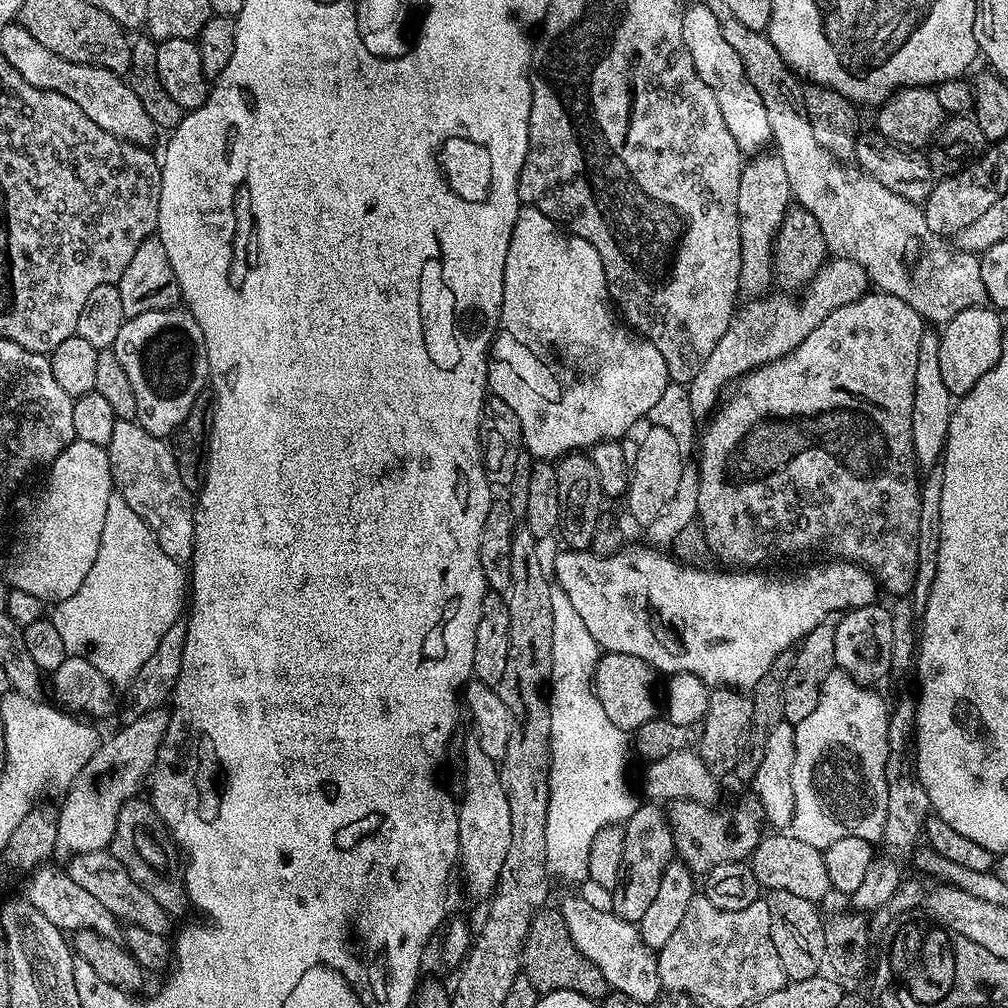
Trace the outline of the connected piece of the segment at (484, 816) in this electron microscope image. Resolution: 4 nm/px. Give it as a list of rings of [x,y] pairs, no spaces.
[[[474,738],[464,744],[464,801],[458,804],[458,838],[458,872],[464,875],[464,888],[470,899],[487,901],[496,890],[506,850],[510,850],[510,802],[502,790],[497,761],[491,760]]]

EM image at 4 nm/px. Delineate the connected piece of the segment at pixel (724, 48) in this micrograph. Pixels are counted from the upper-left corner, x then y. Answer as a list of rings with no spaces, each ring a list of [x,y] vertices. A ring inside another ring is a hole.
[[[700,2],[684,8],[682,36],[690,50],[695,69],[706,86],[713,91],[726,126],[738,143],[741,153],[756,154],[765,149],[772,137],[766,106],[763,105],[758,90],[754,89],[753,83],[746,78],[742,58],[738,58],[736,51],[730,47],[730,42],[726,42],[722,35],[722,26],[707,3]]]

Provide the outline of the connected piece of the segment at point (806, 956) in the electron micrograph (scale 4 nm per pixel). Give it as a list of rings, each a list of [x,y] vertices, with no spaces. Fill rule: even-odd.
[[[789,892],[767,893],[770,910],[770,938],[774,942],[774,950],[778,950],[778,958],[782,958],[782,970],[789,980],[805,980],[817,975],[826,964],[826,938],[824,937],[825,921],[820,920],[820,912],[815,903],[806,898],[798,898],[798,894]]]

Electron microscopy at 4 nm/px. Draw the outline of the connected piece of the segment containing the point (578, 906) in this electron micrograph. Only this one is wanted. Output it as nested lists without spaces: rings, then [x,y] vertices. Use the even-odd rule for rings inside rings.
[[[579,894],[566,897],[558,911],[570,930],[574,946],[602,970],[602,978],[606,978],[611,991],[630,994],[630,998],[638,998],[645,1006],[655,1005],[661,999],[656,952],[642,942],[637,925],[618,918],[613,911],[594,910]]]

